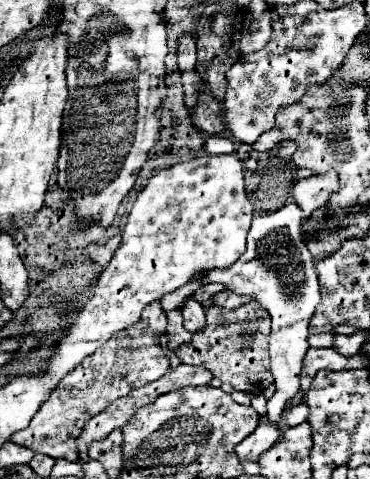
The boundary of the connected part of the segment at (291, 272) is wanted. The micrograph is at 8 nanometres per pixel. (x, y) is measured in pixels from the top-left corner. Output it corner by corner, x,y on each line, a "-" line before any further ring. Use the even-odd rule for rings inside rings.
289,201
285,207
281,207
279,211
271,213
271,215
261,215
253,219
253,225
249,229
247,235
247,249
245,253
235,261
235,265
231,265
231,269
225,269
223,273
207,273
205,275
205,283
223,283
227,289
231,289
233,293
239,295
249,295
253,297
261,307
265,307
271,315
271,341
269,341
269,353
271,353
271,373
275,377
275,385
277,391
275,395
267,401
267,419
273,423
279,423
281,413
285,409
285,405
297,395
299,391
299,373
301,373
301,363
303,357
309,349
307,337
309,337
309,321
313,317
315,307
321,301
321,293
319,293
319,281
317,281
317,273
315,273
315,261
307,249
307,245
303,243
303,235
301,235
301,225
303,225
303,213
299,209
299,205
295,205
295,201

